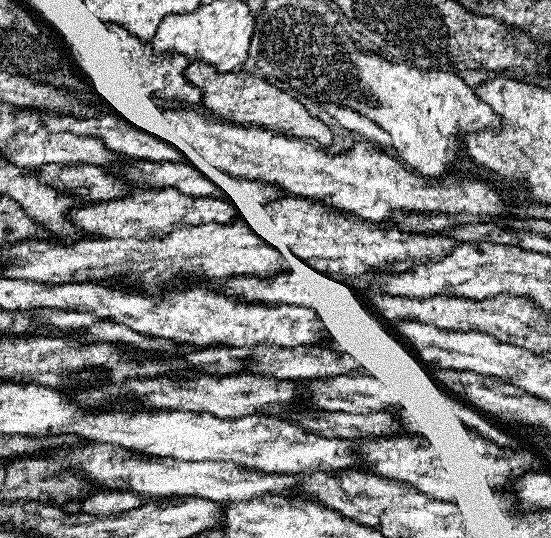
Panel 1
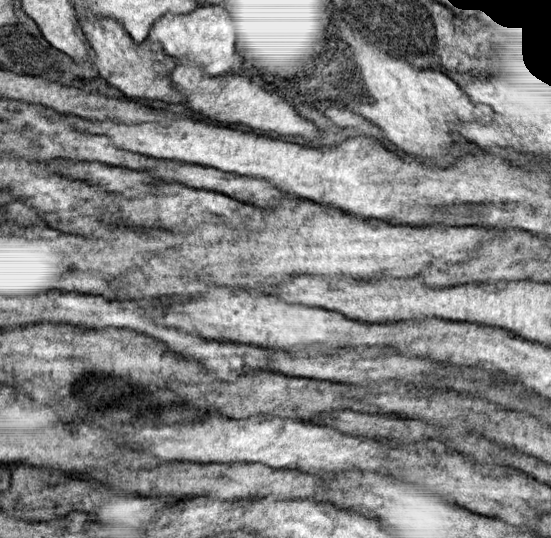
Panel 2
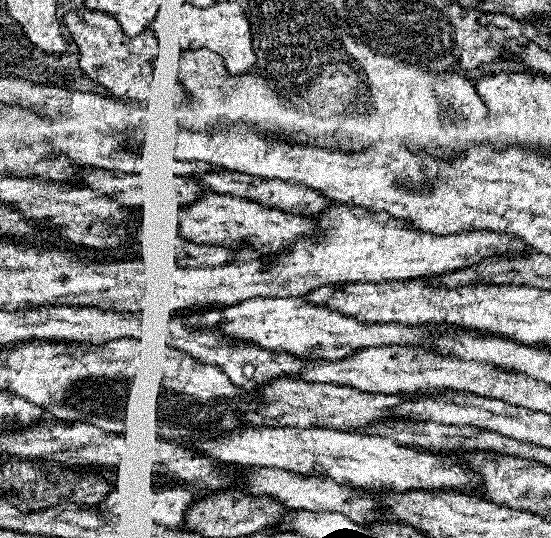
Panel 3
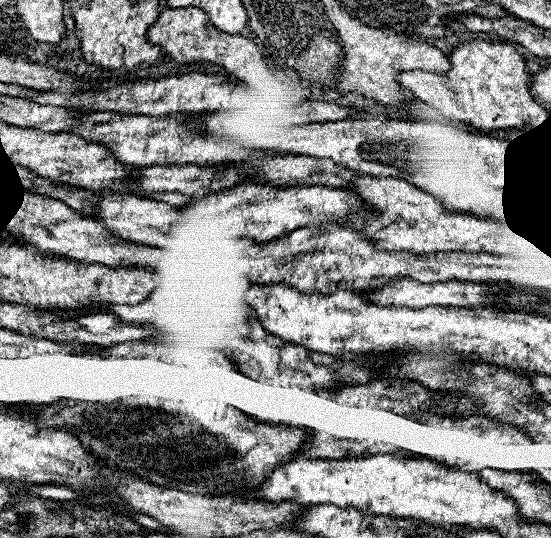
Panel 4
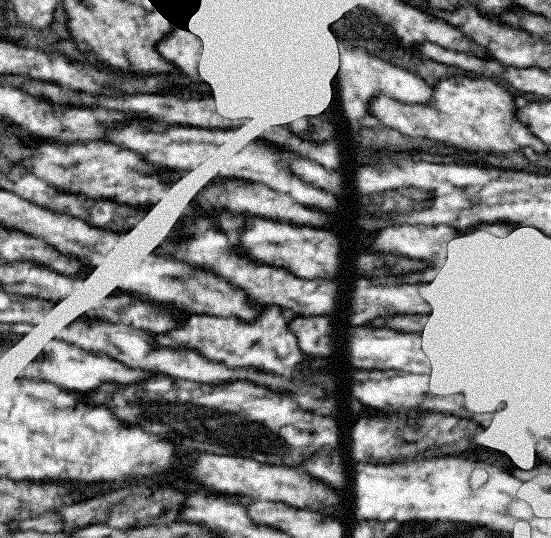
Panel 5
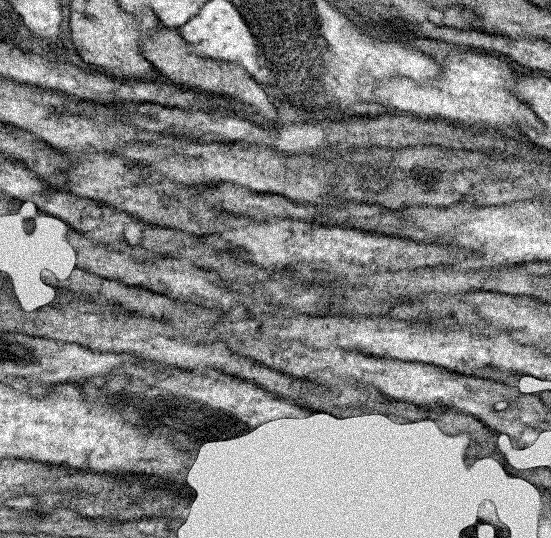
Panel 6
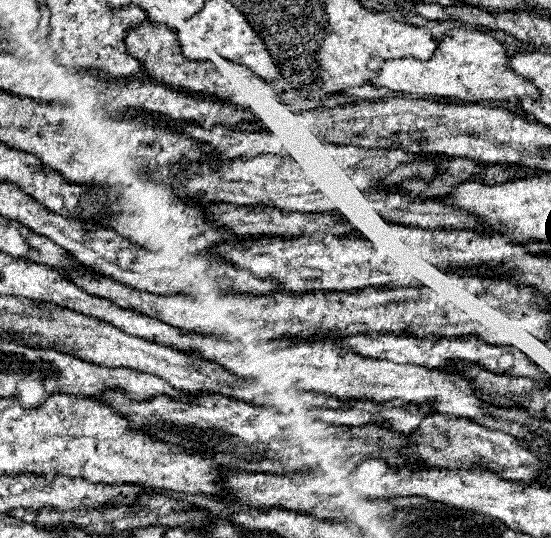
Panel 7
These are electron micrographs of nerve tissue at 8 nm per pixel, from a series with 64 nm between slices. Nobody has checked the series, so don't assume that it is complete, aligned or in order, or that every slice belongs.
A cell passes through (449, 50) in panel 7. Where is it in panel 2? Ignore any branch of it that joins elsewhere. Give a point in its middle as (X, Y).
(531, 124)

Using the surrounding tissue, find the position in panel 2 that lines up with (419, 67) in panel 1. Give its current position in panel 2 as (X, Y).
(412, 66)

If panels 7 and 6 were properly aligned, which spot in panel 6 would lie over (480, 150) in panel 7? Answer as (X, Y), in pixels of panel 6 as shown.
(473, 170)

